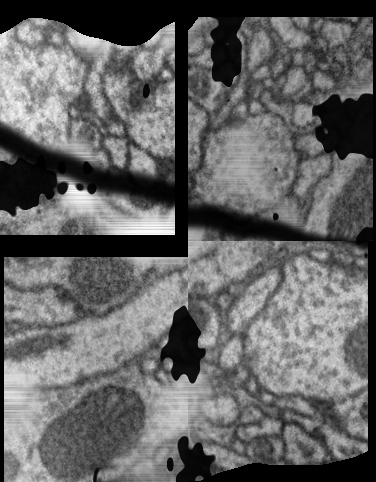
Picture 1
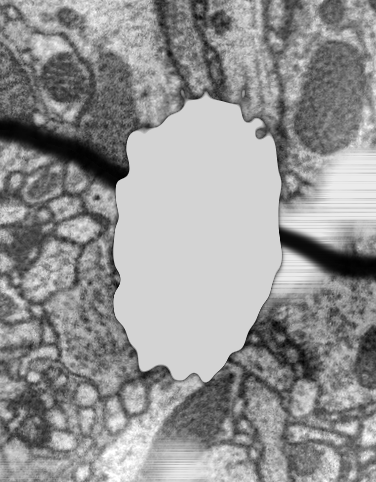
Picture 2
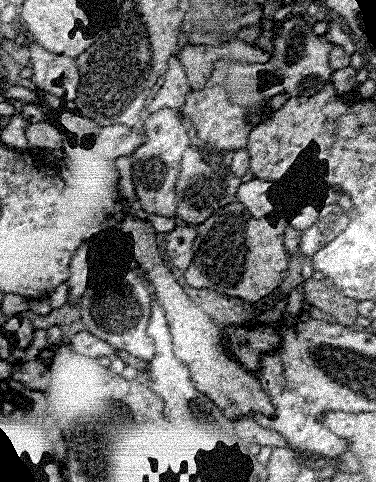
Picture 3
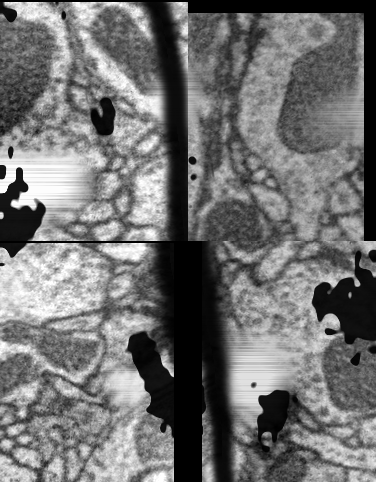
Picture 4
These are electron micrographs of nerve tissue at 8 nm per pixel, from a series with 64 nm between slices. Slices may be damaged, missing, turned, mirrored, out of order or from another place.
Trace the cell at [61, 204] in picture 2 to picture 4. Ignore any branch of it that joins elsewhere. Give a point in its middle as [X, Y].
[106, 232]

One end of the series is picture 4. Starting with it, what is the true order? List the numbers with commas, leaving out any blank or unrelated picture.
4, 3, 1, 2

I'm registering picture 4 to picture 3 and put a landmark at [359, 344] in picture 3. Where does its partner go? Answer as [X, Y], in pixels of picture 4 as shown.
[109, 71]

